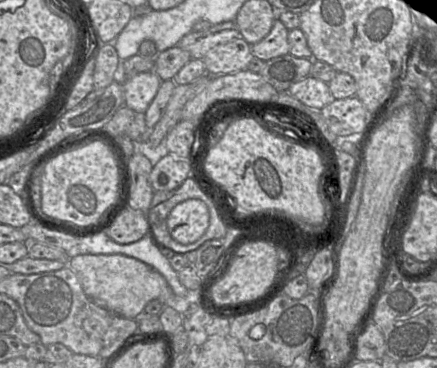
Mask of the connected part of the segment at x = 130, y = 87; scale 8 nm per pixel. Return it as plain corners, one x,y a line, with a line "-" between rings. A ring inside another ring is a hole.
154,71
126,77
123,79
124,105
136,112
145,113
155,98
161,82

